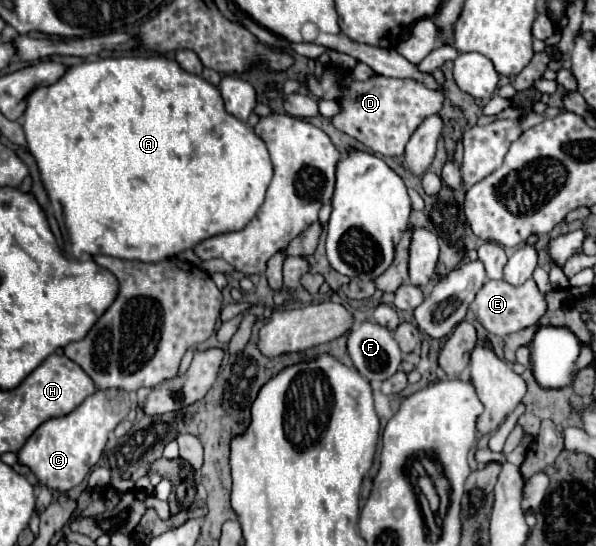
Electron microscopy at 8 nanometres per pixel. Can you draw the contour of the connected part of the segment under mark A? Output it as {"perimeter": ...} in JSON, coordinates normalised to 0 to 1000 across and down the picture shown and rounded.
{"perimeter":[[[221,99],[221,103],[148,110],[131,121],[114,125],[114,132],[94,154],[60,161],[47,176],[47,198],[40,205],[40,242],[44,242],[47,275],[60,289],[74,344],[81,352],[91,396],[99,408],[106,460],[124,473],[134,473],[138,465],[151,465],[151,469],[178,465],[178,469],[211,473],[211,476],[268,480],[268,476],[295,469],[305,458],[326,454],[332,443],[346,436],[406,421],[440,377],[443,355],[460,319],[446,264],[426,245],[419,231],[413,231],[406,220],[393,216],[389,209],[376,201],[376,187],[372,187],[366,161],[329,136],[309,132],[295,110],[282,110],[275,103]]]}

